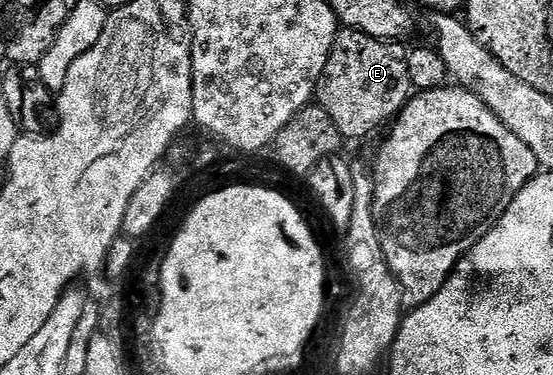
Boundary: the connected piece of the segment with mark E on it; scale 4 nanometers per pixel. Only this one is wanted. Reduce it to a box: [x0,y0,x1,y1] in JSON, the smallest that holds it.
[316,28,413,138]

